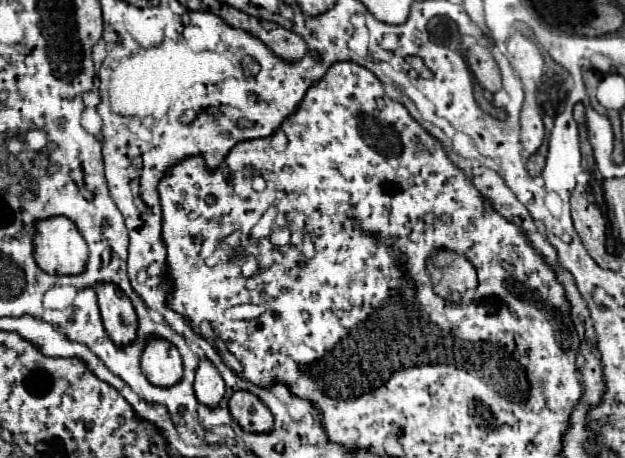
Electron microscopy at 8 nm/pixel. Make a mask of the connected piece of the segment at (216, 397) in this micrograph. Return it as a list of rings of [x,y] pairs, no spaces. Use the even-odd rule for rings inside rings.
[[[203,359],[199,363],[197,375],[195,375],[195,395],[197,395],[199,403],[203,403],[205,407],[211,407],[211,409],[215,409],[225,395],[225,383],[223,383],[219,371],[207,359]]]

